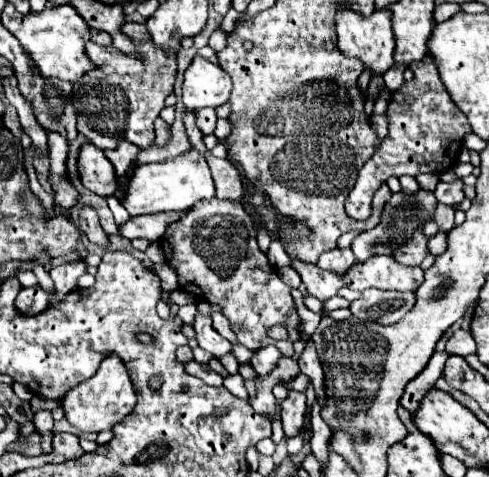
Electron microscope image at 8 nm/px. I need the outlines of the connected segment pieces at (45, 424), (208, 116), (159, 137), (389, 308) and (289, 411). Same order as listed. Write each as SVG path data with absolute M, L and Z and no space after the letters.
M38 411L36 417L34 417L34 423L36 423L36 431L40 431L44 435L44 441L42 441L42 449L44 453L50 453L50 443L52 443L52 425L54 425L54 419L52 419L52 411Z
M202 108L196 110L196 123L204 136L212 134L216 128L217 115L215 109Z
M156 119L154 127L156 127L156 145L158 147L164 147L170 141L170 137L172 137L170 125L166 121L162 121L162 119Z
M366 289L360 299L352 301L350 311L362 321L376 321L380 325L392 325L414 307L416 293L400 291L378 291Z
M288 389L288 397L280 403L282 407L282 427L286 437L292 437L300 431L300 427L304 425L304 411L306 411L306 395L300 391L292 391Z

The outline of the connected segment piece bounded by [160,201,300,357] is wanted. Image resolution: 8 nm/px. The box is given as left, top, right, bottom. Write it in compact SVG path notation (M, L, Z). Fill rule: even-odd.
M198 201L186 217L168 225L166 233L160 239L160 245L164 249L168 265L178 275L178 285L208 303L222 305L232 331L244 347L258 351L266 345L276 345L282 355L292 357L292 343L300 339L296 331L300 317L296 313L290 287L282 283L276 271L272 273L272 265L260 251L256 237L250 237L248 219L250 217L240 203ZM274 325L286 327L288 339L272 339L268 335L268 329Z

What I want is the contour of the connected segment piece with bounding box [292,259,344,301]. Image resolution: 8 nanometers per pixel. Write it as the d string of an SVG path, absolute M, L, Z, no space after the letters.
M292 259L292 267L302 277L302 283L306 285L308 293L320 301L326 301L338 293L340 287L344 287L344 281L336 273L328 273L318 269L312 263L298 263L298 259Z

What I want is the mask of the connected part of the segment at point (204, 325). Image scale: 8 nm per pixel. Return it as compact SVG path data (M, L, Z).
M196 315L194 321L194 331L196 331L196 339L198 345L206 351L210 351L214 357L222 357L232 353L232 343L228 339L224 339L214 327L212 327L212 319L204 317L204 315Z

